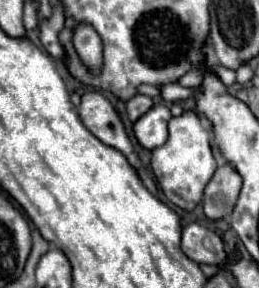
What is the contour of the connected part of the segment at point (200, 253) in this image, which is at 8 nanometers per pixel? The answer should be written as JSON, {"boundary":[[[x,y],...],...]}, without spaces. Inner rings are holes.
{"boundary":[[[190,222],[188,226],[182,228],[180,248],[196,264],[216,264],[218,266],[226,260],[222,238],[216,232],[196,222]]]}

